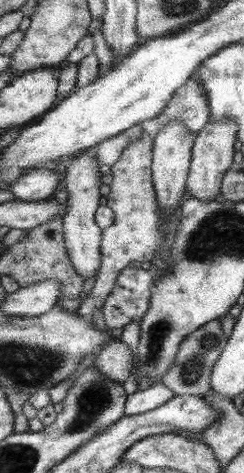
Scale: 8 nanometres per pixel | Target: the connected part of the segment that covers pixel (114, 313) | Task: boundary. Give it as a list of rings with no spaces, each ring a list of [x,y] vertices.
[[[125,267],[117,277],[113,291],[102,305],[101,311],[107,330],[124,329],[130,321],[142,322],[146,310],[150,307],[154,284],[152,271]]]

